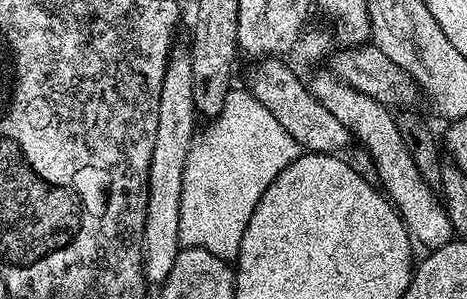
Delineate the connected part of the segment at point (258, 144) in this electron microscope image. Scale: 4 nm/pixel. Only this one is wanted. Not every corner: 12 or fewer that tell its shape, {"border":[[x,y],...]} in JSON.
{"border":[[247,88],[190,144],[181,247],[235,260],[302,151]]}

